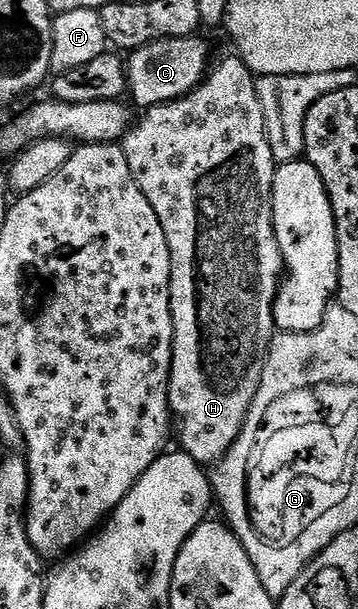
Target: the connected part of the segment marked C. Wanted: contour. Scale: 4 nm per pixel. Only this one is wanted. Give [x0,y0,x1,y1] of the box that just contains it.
[127,36,211,108]

